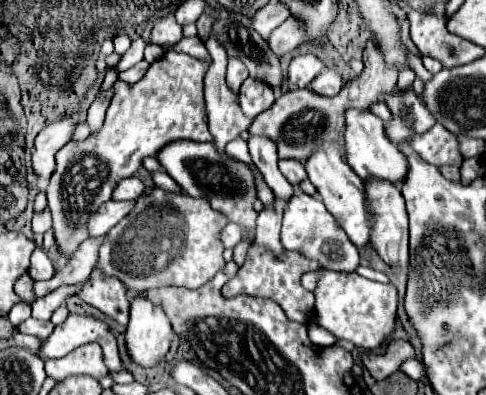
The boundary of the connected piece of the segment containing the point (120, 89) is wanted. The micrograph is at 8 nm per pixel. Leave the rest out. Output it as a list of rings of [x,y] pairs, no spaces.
[[[166,52],[160,60],[150,64],[136,84],[116,80],[102,130],[82,142],[68,142],[58,150],[56,170],[46,194],[54,218],[54,234],[62,242],[60,246],[66,258],[88,238],[84,226],[86,214],[108,202],[116,184],[142,166],[142,158],[156,156],[158,150],[172,140],[212,140],[204,108],[204,76],[208,66],[208,62],[188,54]]]

